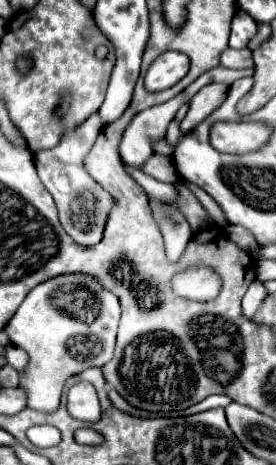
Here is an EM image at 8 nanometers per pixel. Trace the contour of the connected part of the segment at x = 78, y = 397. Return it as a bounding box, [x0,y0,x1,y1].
[68,383,100,421]

